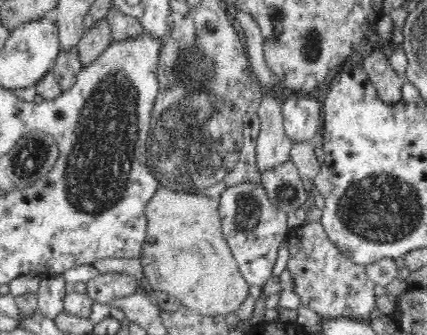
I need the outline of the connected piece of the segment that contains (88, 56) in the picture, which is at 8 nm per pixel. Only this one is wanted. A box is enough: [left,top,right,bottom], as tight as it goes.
[76,17,112,67]

